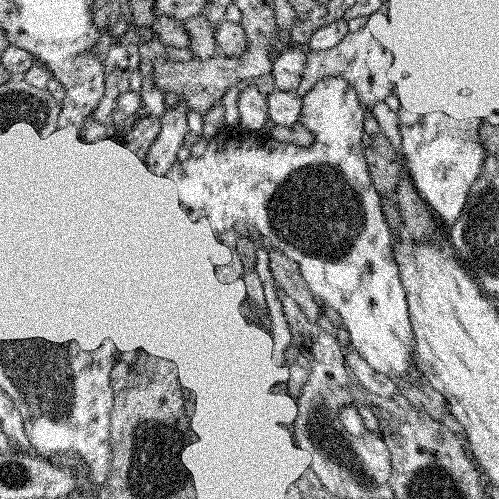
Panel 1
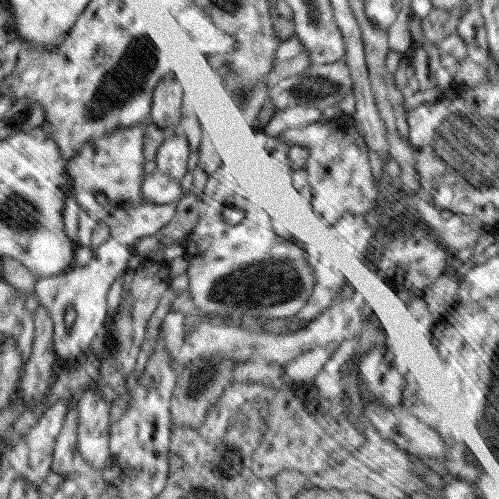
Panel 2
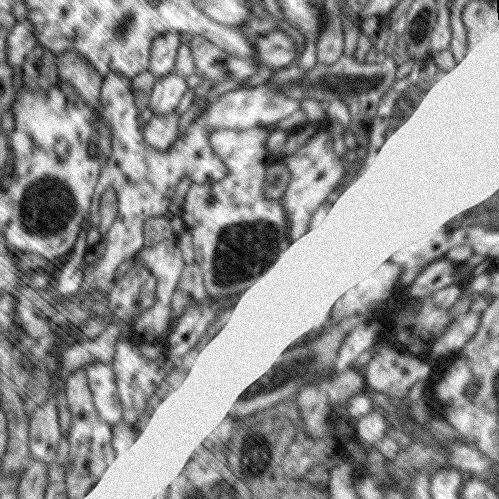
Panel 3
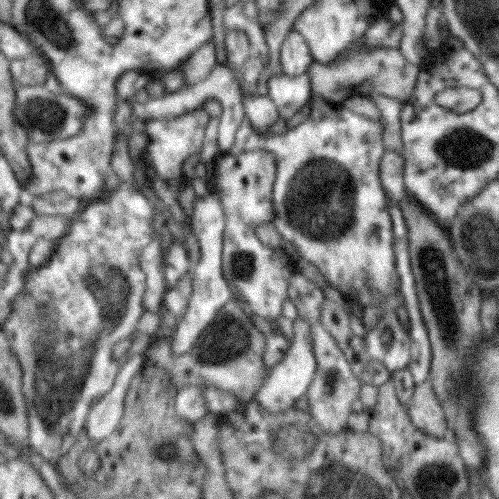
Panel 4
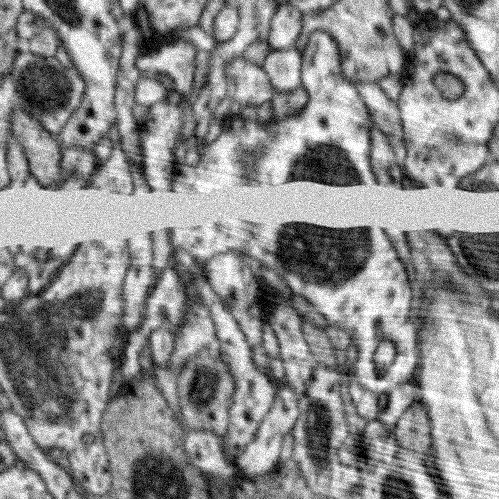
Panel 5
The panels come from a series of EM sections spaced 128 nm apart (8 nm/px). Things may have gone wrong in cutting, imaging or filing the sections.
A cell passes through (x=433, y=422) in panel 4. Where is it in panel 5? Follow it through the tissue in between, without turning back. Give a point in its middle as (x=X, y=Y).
(x=411, y=430)

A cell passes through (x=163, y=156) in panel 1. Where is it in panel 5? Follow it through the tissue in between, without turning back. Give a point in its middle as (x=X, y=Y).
(x=175, y=57)

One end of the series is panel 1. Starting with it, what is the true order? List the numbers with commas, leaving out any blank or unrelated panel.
1, 5, 4, 3, 2

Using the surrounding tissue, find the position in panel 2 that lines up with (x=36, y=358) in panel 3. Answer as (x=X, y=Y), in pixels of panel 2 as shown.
(x=28, y=410)

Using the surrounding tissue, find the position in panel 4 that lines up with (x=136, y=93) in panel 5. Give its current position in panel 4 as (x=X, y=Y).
(x=136, y=114)

